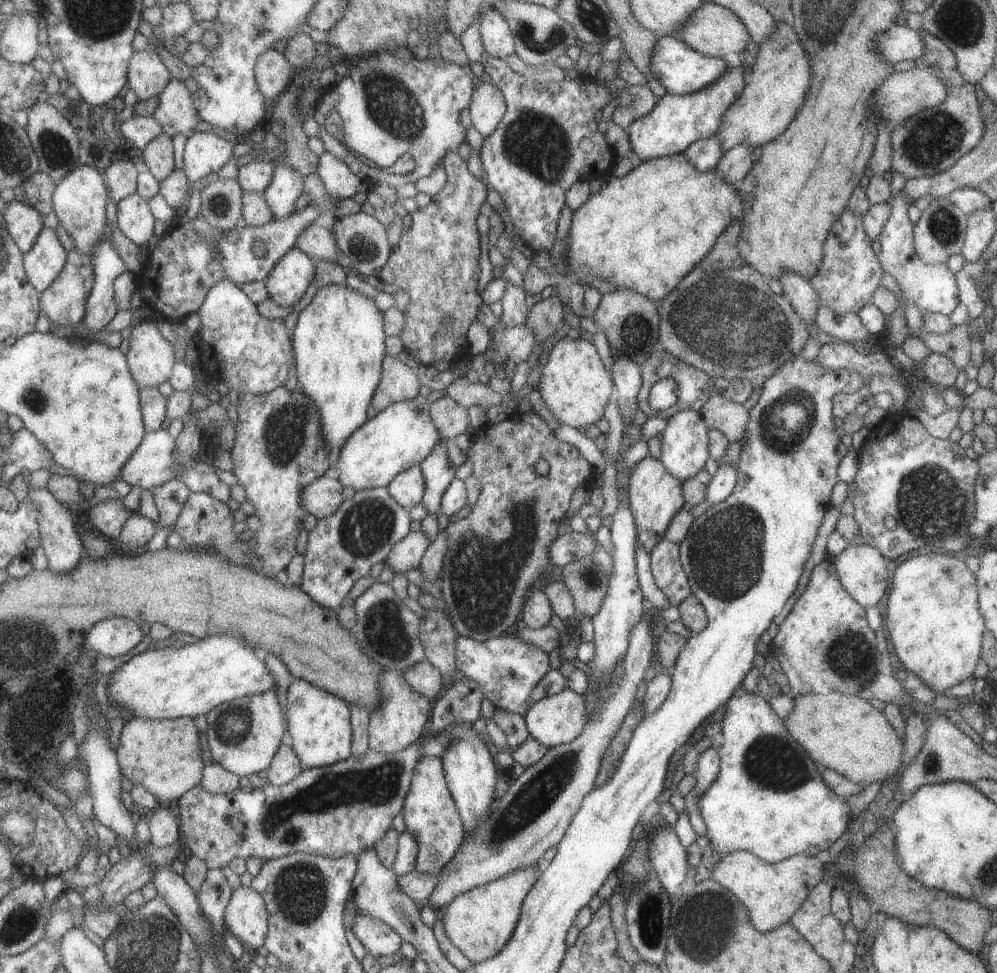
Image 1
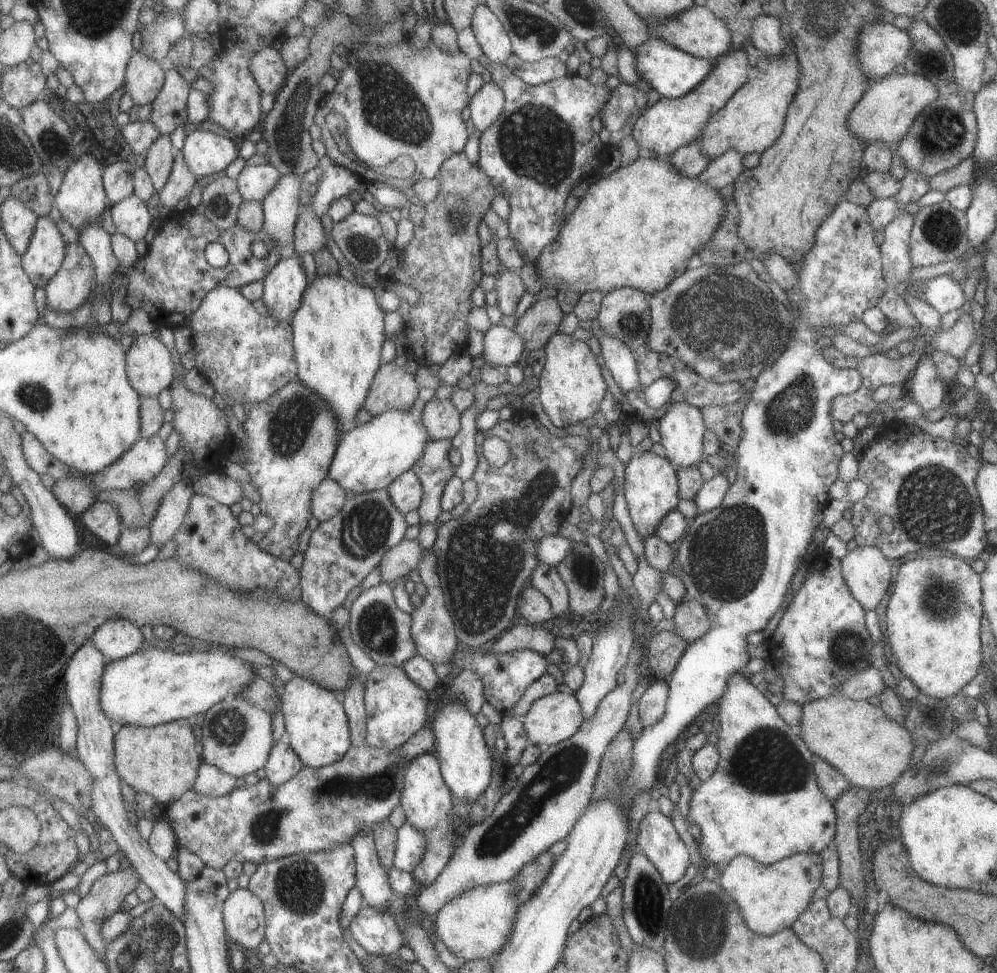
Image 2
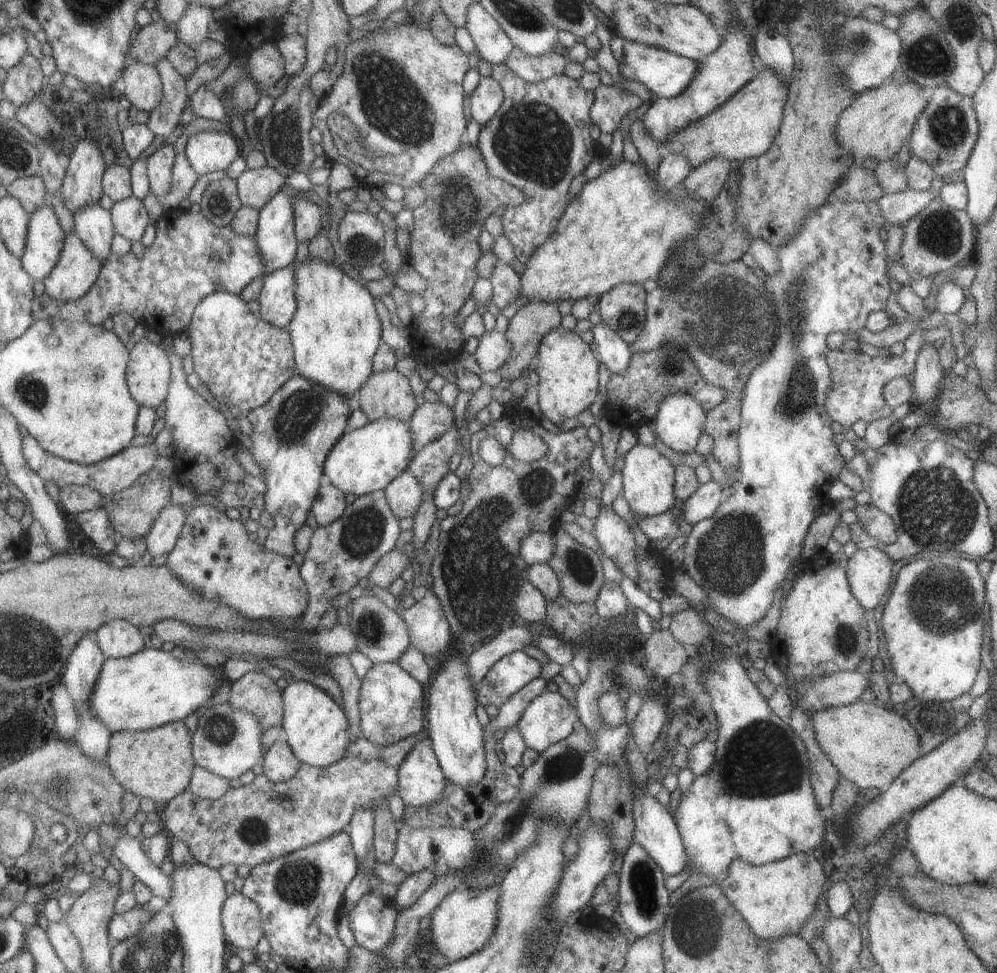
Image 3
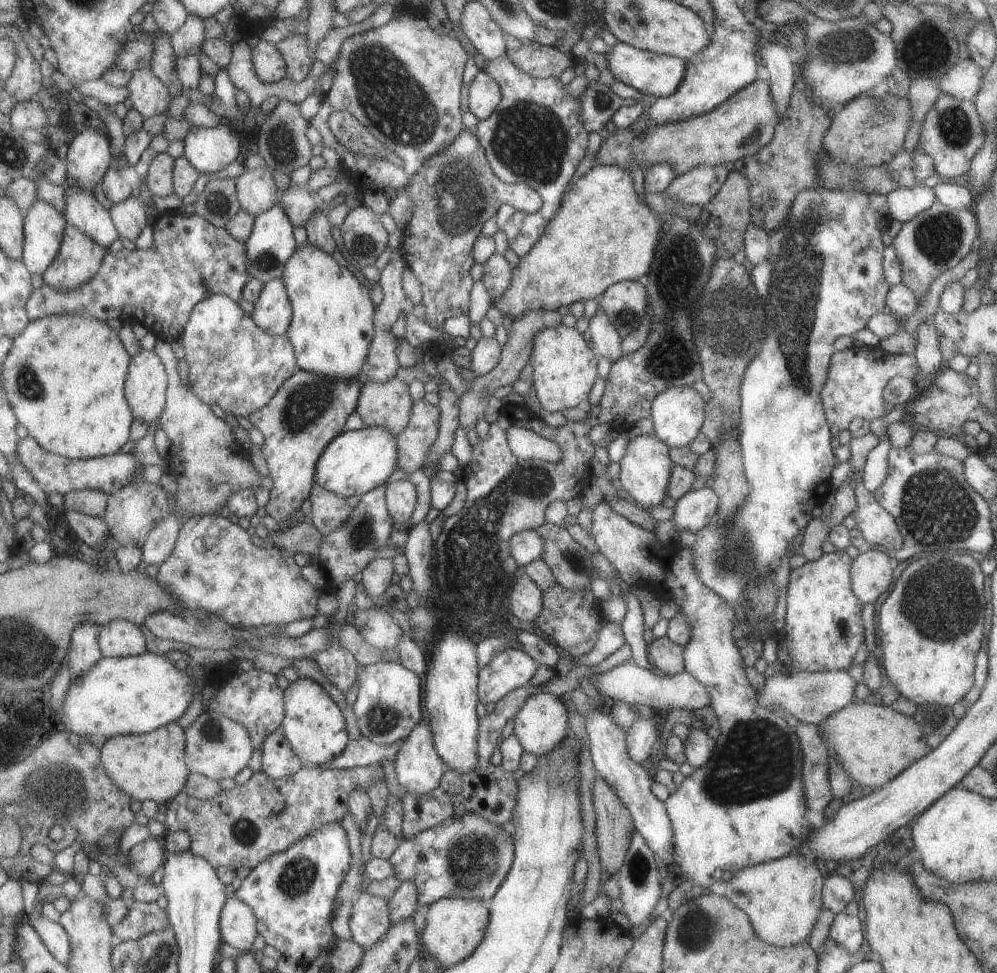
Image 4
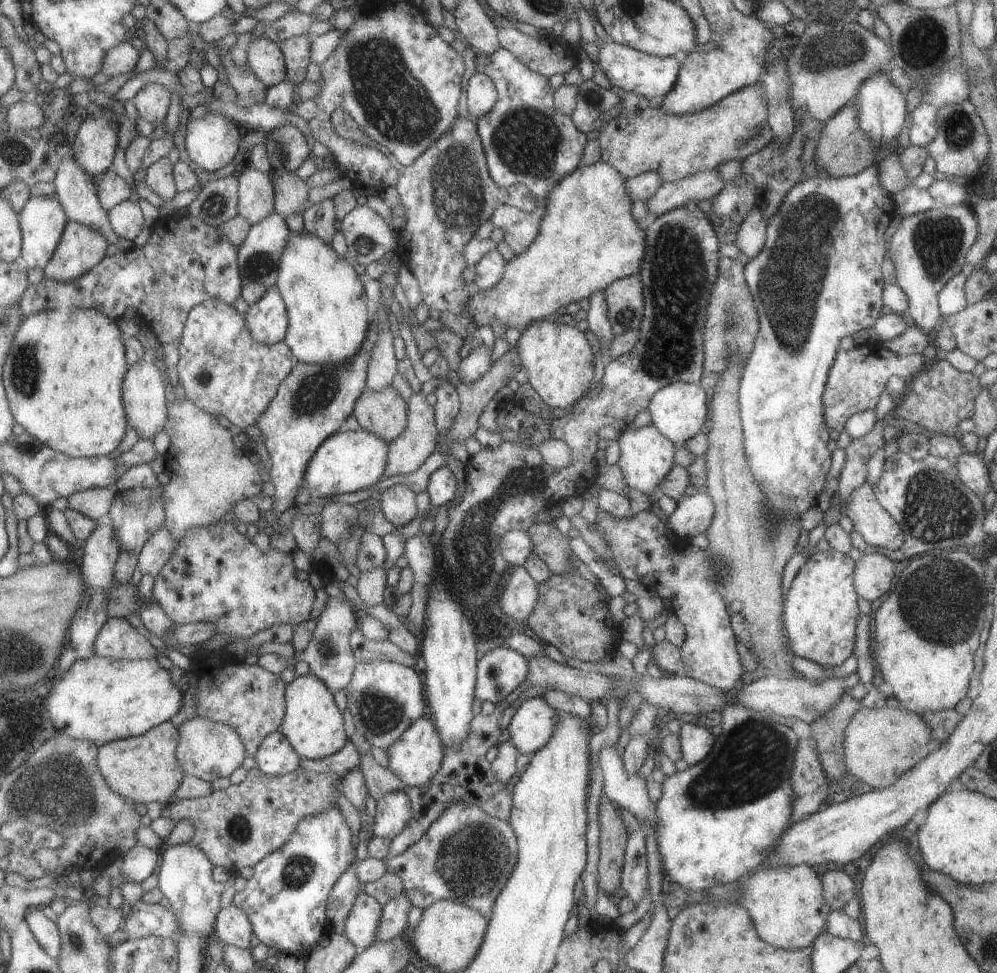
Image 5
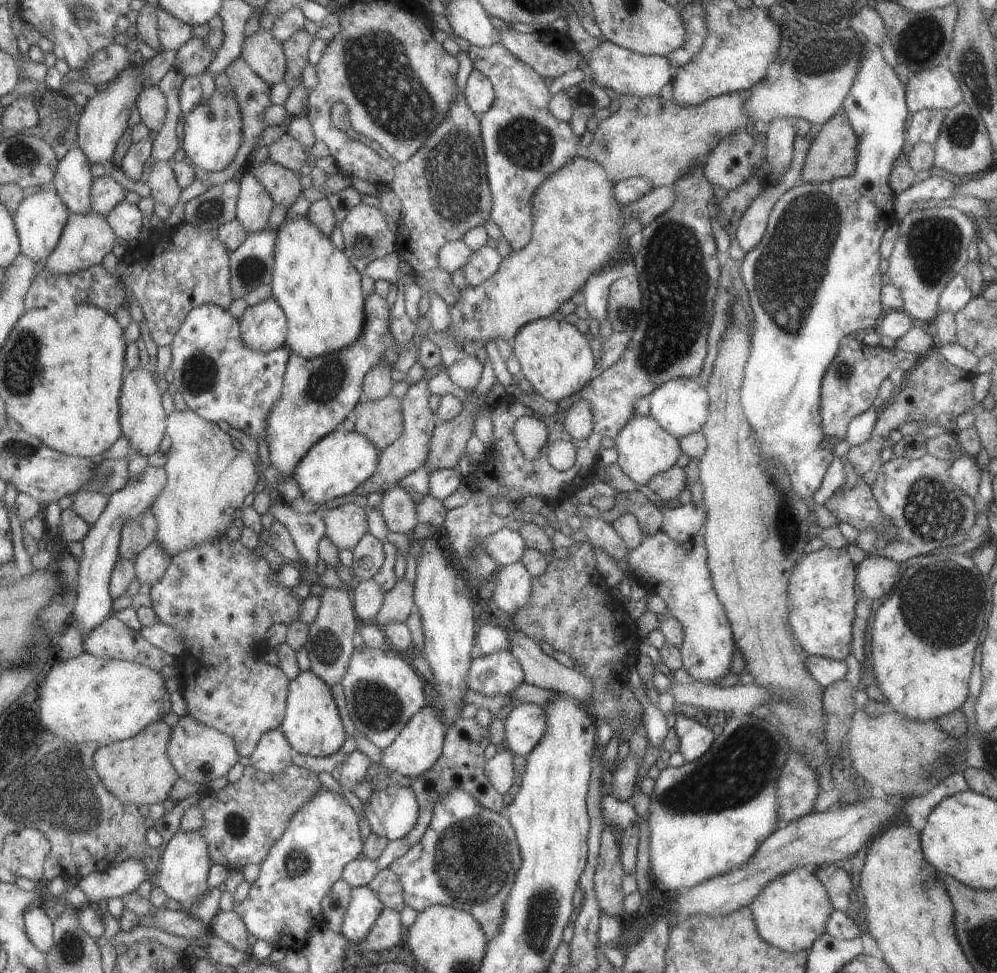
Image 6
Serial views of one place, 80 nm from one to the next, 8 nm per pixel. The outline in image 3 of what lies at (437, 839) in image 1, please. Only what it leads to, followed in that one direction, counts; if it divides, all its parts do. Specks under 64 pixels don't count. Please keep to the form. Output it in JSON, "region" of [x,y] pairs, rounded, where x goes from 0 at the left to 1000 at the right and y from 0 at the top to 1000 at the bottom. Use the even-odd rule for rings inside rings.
{"region":[[[429,758],[418,762],[409,771],[407,778],[398,787],[396,792],[399,795],[399,817],[403,820],[405,826],[413,828],[413,831],[437,825],[437,822],[443,815],[444,807],[448,803],[439,786],[438,778],[430,765]],[[424,893],[406,901],[399,910],[393,924],[398,937],[416,929],[416,926],[430,913],[435,905],[434,895]]]}

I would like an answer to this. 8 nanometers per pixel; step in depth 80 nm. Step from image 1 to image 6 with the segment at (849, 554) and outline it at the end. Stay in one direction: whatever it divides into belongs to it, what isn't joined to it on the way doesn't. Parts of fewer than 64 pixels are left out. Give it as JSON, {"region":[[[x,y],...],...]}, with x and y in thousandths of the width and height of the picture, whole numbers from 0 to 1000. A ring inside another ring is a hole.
{"region":[[[874,570],[869,571],[857,587],[860,602],[873,618],[894,608],[904,589],[899,578]]]}

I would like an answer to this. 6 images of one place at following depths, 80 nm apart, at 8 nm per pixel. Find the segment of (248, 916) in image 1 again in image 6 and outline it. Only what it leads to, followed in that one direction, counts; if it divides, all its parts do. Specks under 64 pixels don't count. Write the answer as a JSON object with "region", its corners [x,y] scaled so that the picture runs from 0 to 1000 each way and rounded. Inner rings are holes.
{"region":[[[236,935],[219,936],[211,951],[212,959],[221,962],[251,984],[252,973],[248,968],[248,955],[240,938]]]}

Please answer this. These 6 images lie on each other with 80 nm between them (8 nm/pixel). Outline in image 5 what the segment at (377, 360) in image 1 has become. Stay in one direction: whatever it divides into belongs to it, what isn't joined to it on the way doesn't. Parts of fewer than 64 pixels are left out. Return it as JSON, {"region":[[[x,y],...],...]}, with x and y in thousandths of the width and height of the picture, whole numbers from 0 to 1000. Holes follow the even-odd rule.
{"region":[[[310,237],[289,238],[289,244],[280,264],[277,289],[278,295],[289,323],[290,337],[283,349],[291,357],[295,370],[306,374],[333,375],[351,371],[362,358],[364,346],[372,331],[371,312],[364,299],[365,286],[358,283],[352,269],[332,256],[331,250],[324,249]]]}

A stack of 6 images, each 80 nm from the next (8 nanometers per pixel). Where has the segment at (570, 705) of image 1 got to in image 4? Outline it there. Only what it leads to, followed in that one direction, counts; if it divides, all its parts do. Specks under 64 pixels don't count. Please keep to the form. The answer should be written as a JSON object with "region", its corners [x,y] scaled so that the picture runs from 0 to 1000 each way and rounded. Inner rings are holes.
{"region":[[[539,712],[529,716],[515,738],[514,754],[528,774],[541,778],[572,753],[569,731],[556,714]]]}

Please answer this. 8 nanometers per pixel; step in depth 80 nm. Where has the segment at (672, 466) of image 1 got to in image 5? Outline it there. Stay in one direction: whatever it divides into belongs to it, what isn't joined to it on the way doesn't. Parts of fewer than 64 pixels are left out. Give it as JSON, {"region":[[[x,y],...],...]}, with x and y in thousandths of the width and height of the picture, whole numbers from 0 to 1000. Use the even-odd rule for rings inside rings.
{"region":[[[674,393],[659,401],[651,410],[649,420],[652,423],[652,434],[675,456],[684,456],[690,450],[704,444],[708,434],[709,412],[710,407],[699,393]]]}

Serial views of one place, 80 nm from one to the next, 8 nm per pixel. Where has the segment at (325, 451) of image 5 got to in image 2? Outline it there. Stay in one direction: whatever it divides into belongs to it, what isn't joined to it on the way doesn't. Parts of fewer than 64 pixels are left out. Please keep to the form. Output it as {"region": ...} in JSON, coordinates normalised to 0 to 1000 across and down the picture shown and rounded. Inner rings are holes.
{"region":[[[418,408],[410,422],[392,420],[340,446],[333,474],[329,479],[329,490],[346,506],[352,504],[354,508],[387,503],[398,489],[412,482],[412,478],[422,469],[425,456],[430,454],[421,433],[425,415]]]}

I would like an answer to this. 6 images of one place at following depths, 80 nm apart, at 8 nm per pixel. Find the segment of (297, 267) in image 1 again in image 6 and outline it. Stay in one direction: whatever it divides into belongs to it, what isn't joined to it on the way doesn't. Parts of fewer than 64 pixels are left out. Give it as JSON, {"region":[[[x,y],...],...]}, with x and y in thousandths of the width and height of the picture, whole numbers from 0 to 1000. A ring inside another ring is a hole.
{"region":[[[274,306],[246,316],[241,332],[244,354],[250,360],[270,363],[286,355],[287,324]]]}

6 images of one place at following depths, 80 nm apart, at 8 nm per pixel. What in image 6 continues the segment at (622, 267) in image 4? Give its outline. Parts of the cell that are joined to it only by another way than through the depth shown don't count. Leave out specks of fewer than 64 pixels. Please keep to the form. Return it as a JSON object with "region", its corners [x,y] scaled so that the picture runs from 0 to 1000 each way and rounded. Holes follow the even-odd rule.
{"region":[[[581,158],[573,161],[570,168],[562,171],[559,175],[551,178],[537,193],[532,203],[532,221],[534,222],[534,235],[531,249],[522,255],[521,257],[513,256],[512,260],[506,263],[499,271],[499,276],[496,277],[490,286],[487,286],[484,290],[481,290],[475,295],[468,293],[466,296],[460,298],[458,301],[456,310],[454,313],[449,314],[449,325],[451,327],[451,333],[447,338],[443,339],[446,343],[455,347],[455,350],[459,356],[463,356],[466,351],[483,351],[485,356],[490,349],[495,350],[497,347],[505,347],[512,351],[513,347],[517,345],[517,342],[530,331],[551,326],[554,321],[557,321],[572,304],[582,298],[587,287],[597,279],[600,279],[613,264],[619,264],[625,260],[631,260],[631,252],[629,247],[626,247],[621,243],[621,234],[628,229],[624,226],[624,222],[621,219],[621,211],[614,202],[614,193],[617,188],[614,188],[606,178],[605,173],[598,169],[598,166],[590,165]]]}

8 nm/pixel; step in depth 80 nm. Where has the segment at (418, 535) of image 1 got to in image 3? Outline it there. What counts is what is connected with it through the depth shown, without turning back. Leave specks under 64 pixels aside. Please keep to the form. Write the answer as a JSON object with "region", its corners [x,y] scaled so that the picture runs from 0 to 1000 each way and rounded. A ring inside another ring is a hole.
{"region":[[[394,564],[378,575],[373,585],[368,589],[368,596],[374,602],[389,604],[400,593],[407,581],[414,581],[413,575],[407,572],[402,566]]]}

